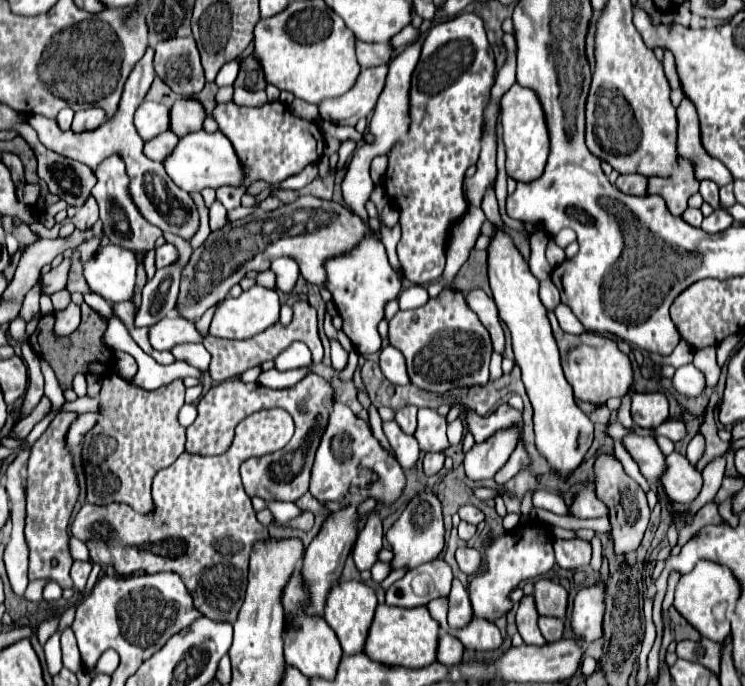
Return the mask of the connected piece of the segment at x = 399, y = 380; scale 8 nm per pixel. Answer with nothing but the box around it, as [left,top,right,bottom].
[380,345,410,385]

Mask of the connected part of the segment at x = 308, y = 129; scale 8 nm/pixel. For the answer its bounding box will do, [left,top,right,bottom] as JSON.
[214,101,324,183]

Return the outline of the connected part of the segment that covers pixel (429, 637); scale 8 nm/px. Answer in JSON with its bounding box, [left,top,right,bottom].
[364,605,440,669]

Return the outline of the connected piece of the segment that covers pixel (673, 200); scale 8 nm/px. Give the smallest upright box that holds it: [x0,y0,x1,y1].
[648,156,699,215]

